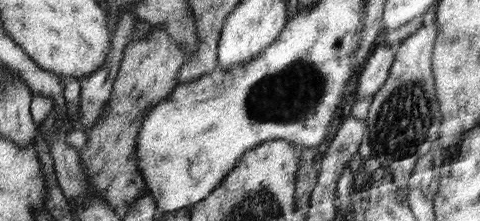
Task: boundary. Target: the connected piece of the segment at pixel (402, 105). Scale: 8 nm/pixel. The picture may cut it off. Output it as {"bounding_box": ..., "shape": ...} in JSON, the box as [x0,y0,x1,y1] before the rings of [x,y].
{"bounding_box":[367,22,442,190],"shape":[[[438,22],[421,26],[397,46],[396,60],[384,86],[373,96],[367,119],[370,145],[380,166],[391,169],[395,184],[407,190],[416,163],[431,152],[440,139],[442,106],[436,94],[436,80],[432,72],[434,44],[438,38]]]}

